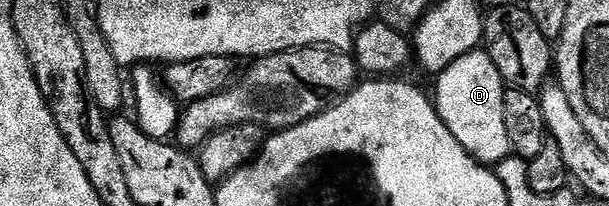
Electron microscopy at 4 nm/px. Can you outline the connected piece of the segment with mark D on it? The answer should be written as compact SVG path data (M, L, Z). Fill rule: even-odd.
M483 50L468 52L462 58L450 62L450 66L435 77L436 96L434 92L434 103L436 113L442 118L442 122L458 138L460 145L466 149L472 157L479 160L481 165L495 166L501 160L513 155L510 134L506 130L506 110L504 109L504 93L506 85L498 66Z

